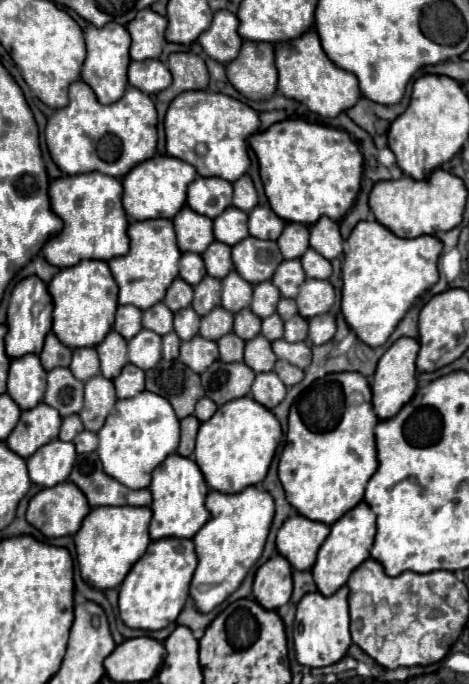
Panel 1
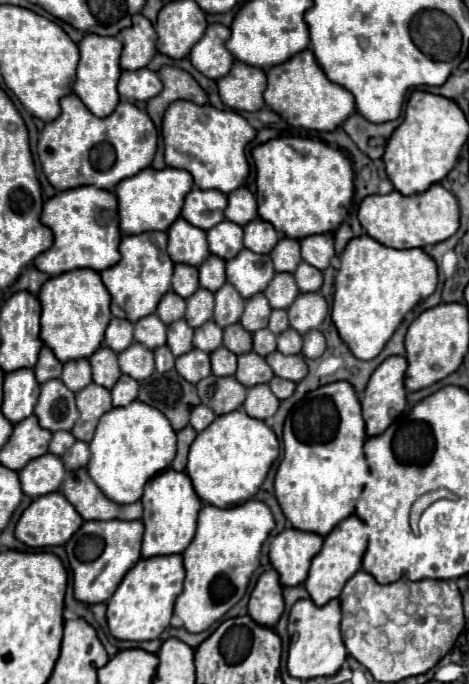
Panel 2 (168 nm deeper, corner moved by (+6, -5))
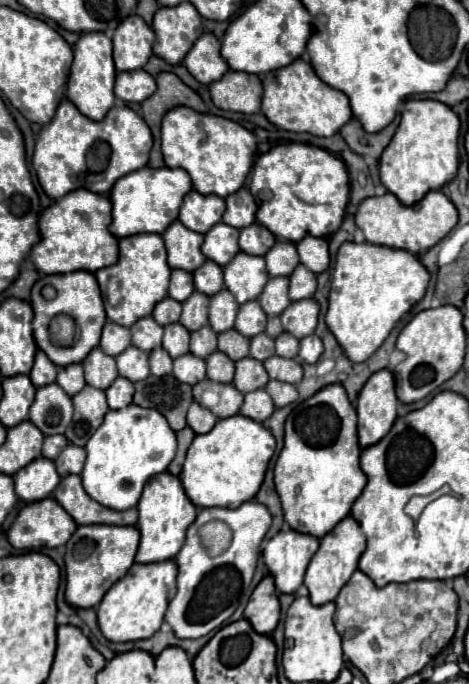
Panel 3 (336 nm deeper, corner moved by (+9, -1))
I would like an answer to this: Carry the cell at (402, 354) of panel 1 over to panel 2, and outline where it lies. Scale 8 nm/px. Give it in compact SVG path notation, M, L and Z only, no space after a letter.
M398 355L388 357L372 373L362 399L362 415L368 437L384 433L390 423L406 409L406 389L402 385L404 373L406 359Z

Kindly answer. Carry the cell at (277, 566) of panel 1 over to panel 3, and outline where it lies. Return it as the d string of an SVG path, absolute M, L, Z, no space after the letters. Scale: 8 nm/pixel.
M271 575L263 577L261 583L251 593L245 607L245 617L257 633L269 635L279 623L279 597L275 593L275 581Z

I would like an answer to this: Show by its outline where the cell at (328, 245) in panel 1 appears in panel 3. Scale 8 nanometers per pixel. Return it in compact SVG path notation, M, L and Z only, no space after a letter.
M305 237L297 243L301 263L313 273L321 273L329 267L329 247L323 237Z

